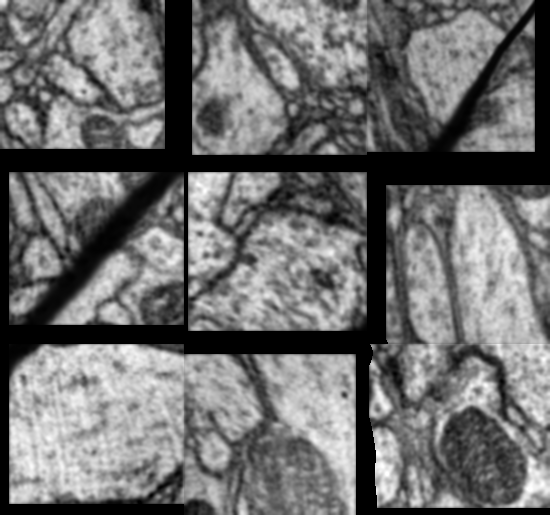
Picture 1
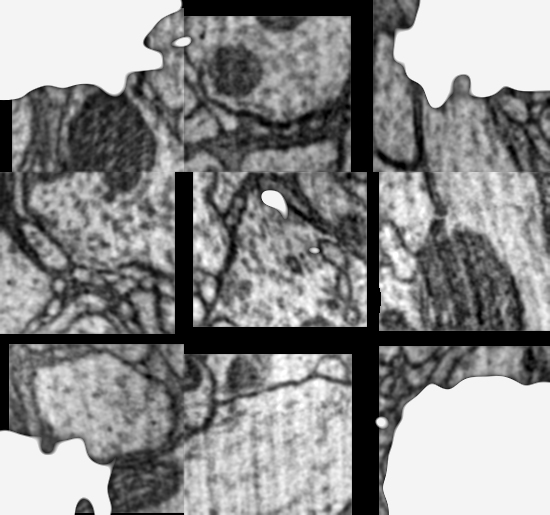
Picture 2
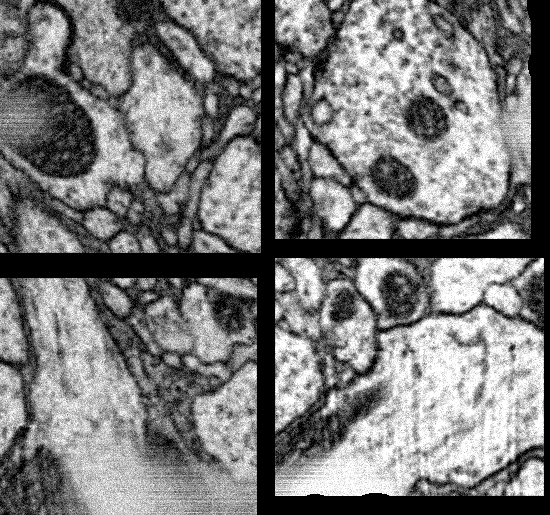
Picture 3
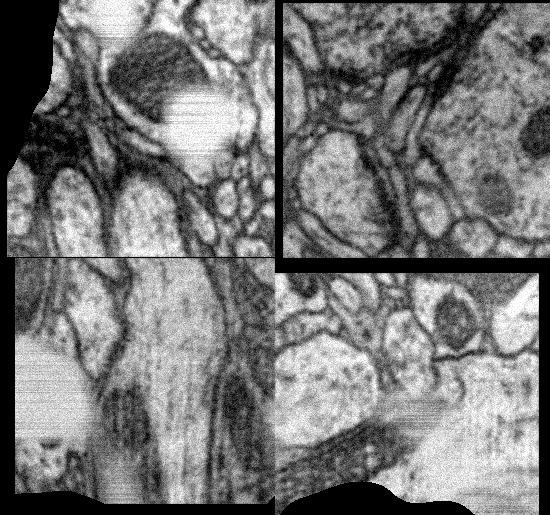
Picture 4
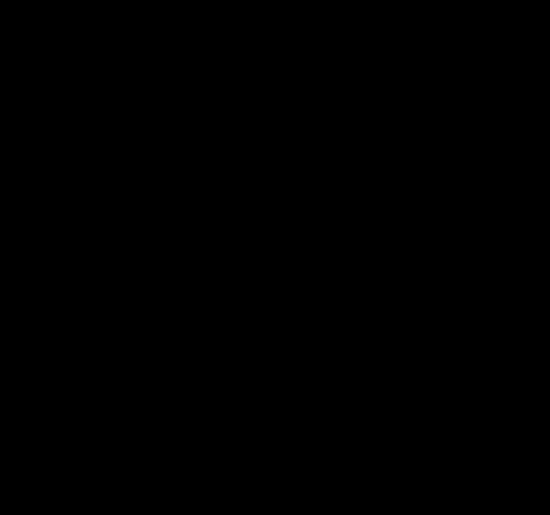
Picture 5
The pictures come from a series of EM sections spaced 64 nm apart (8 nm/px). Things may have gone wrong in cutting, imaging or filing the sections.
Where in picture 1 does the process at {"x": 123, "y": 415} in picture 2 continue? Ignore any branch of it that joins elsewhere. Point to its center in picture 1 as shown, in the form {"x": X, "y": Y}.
{"x": 465, "y": 71}

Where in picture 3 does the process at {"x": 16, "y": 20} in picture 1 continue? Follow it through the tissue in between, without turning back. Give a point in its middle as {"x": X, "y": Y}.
{"x": 170, "y": 204}

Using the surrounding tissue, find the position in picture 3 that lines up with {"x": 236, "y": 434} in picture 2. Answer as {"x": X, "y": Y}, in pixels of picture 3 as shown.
{"x": 397, "y": 373}

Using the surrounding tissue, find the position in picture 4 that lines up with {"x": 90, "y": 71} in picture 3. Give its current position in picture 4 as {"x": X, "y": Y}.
{"x": 214, "y": 34}

